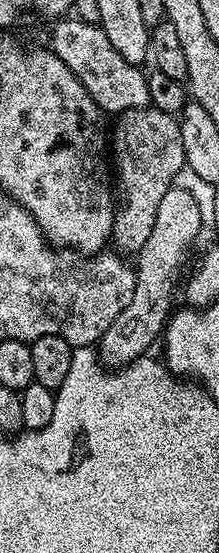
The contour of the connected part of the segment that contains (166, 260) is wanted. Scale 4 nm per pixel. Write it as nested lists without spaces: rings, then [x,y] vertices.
[[[174,185],[166,197],[162,197],[162,202],[158,204],[158,217],[154,217],[154,230],[150,237],[146,237],[146,245],[135,252],[134,297],[130,297],[130,305],[126,305],[126,309],[114,317],[114,325],[106,329],[104,338],[98,344],[98,358],[105,368],[119,369],[135,359],[145,358],[151,352],[148,350],[152,342],[155,339],[157,342],[163,336],[165,326],[173,314],[172,294],[175,291],[177,294],[178,284],[189,266],[188,250],[195,245],[202,229],[202,213],[195,197],[180,186]]]

